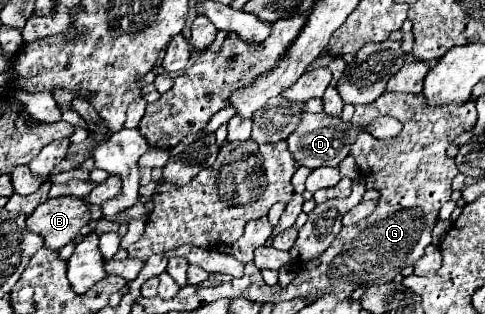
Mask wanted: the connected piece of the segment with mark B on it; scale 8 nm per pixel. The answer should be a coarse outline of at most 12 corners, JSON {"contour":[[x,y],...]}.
{"contour":[[63,196],[37,206],[27,230],[61,250],[91,216],[85,200]]}

